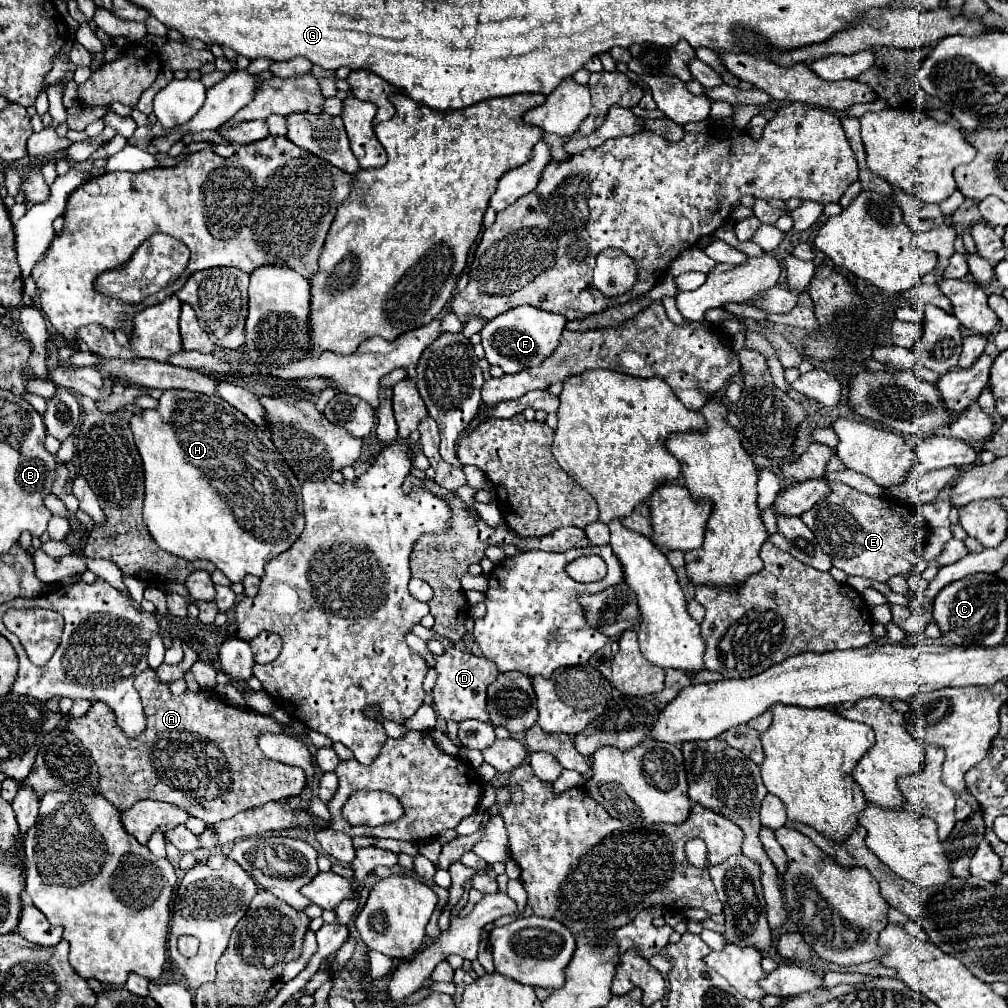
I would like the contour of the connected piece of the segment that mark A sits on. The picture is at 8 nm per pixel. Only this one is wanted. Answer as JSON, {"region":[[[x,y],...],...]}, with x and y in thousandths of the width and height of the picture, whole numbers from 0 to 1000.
{"region":[[[146,664],[134,674],[134,682],[142,693],[142,703],[146,711],[146,723],[135,733],[125,731],[115,717],[111,703],[100,696],[90,699],[90,703],[78,713],[66,717],[68,725],[78,731],[78,735],[88,743],[90,751],[98,761],[98,783],[104,793],[108,793],[118,805],[128,803],[134,795],[156,793],[184,801],[189,811],[203,814],[205,818],[229,813],[237,805],[263,799],[269,793],[295,791],[303,781],[303,765],[299,761],[281,759],[259,747],[255,741],[257,725],[281,725],[273,713],[257,709],[245,703],[233,703],[223,699],[211,686],[184,686],[180,691],[168,688],[166,678],[154,674],[154,666]]]}

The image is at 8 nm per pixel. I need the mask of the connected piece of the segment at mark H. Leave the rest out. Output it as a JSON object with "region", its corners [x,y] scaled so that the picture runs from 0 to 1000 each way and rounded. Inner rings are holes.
{"region":[[[178,386],[162,388],[158,402],[154,406],[144,406],[140,412],[130,412],[128,422],[130,422],[132,436],[134,436],[136,447],[142,455],[142,465],[144,465],[142,517],[144,517],[144,523],[148,525],[150,533],[154,535],[154,539],[160,545],[164,545],[166,549],[176,551],[176,553],[186,555],[186,557],[205,555],[205,557],[213,559],[213,563],[219,564],[229,574],[229,578],[235,578],[235,576],[241,576],[241,572],[245,568],[261,572],[263,559],[267,559],[277,549],[285,547],[293,539],[293,535],[299,531],[301,519],[303,519],[301,497],[299,497],[299,479],[295,477],[295,473],[291,471],[287,461],[281,457],[277,447],[271,443],[265,428],[261,428],[261,424],[255,424],[253,420],[247,420],[247,416],[243,416],[243,412],[239,412],[233,404],[229,404],[217,392],[191,392],[191,388],[178,388]]]}

